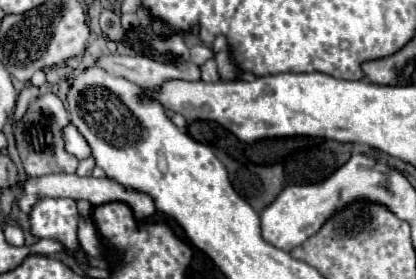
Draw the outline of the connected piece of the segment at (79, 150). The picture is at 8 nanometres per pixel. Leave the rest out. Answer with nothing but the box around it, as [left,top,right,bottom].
[63,124,91,160]

